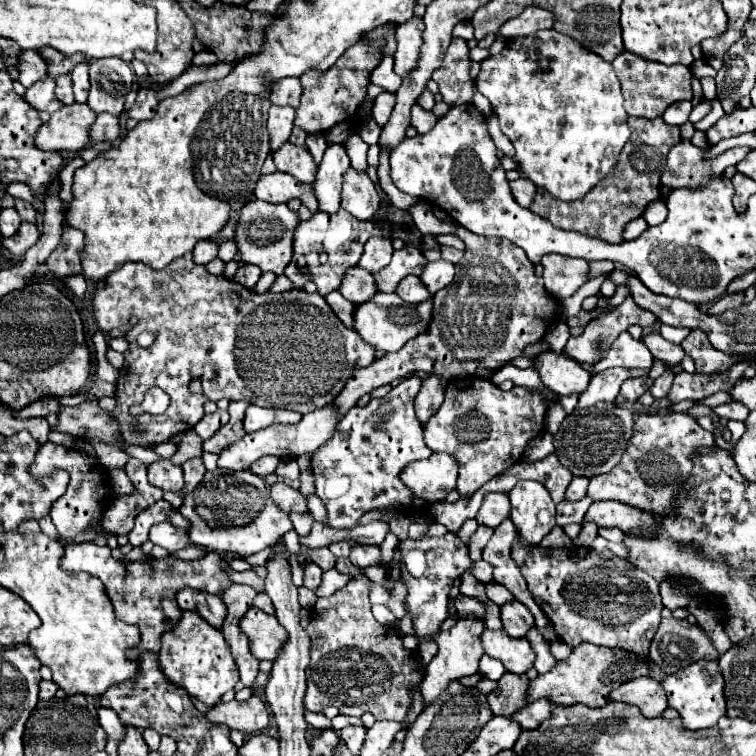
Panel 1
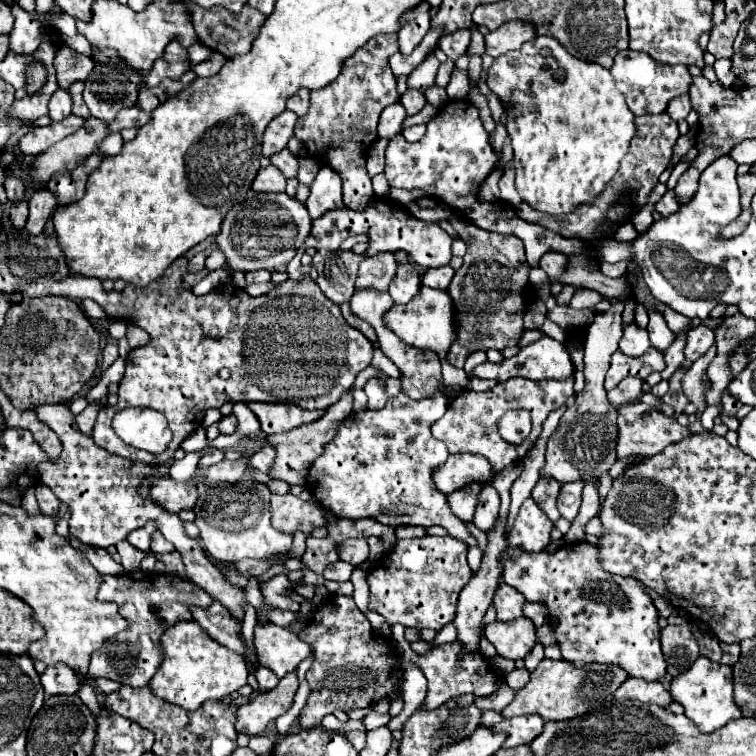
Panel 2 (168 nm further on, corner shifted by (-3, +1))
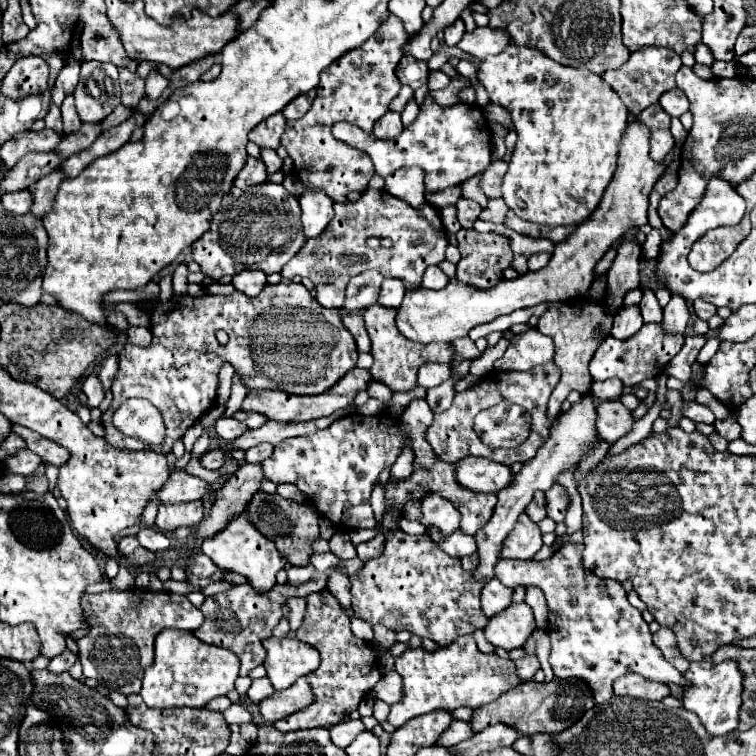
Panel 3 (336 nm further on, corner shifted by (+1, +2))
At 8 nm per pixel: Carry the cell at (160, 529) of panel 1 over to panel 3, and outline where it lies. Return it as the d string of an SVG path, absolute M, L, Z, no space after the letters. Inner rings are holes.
M142 529L138 535L136 535L138 543L148 549L148 551L154 551L154 553L160 553L160 551L166 551L170 547L170 539L164 537L162 533L158 533L156 529Z

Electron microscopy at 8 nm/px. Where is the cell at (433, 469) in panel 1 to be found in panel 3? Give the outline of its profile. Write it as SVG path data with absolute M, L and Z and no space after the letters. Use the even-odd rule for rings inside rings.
M464 457L456 463L456 477L466 489L482 493L498 493L514 481L514 473L508 465L486 457Z

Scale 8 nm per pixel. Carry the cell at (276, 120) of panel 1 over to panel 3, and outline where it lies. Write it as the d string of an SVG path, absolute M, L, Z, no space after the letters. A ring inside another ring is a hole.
M276 113L272 117L268 117L266 121L262 121L256 129L252 129L248 133L248 139L252 143L256 143L258 147L268 147L268 149L276 149L280 145L280 137L284 133L284 125L286 119L282 113Z

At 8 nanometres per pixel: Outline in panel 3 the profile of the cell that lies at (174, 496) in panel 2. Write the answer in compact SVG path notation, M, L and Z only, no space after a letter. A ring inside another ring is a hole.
M188 501L184 505L160 505L156 527L166 531L176 531L178 527L196 527L204 517L202 501Z

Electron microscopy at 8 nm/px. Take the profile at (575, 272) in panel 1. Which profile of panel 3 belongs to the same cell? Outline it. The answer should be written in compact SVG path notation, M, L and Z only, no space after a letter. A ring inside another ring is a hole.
M534 253L530 259L528 259L528 269L530 271L538 271L542 269L544 265L548 265L550 261L550 253Z

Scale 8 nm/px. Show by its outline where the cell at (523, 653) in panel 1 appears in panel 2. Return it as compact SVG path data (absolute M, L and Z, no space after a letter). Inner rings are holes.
M528 618L516 622L492 622L484 628L484 636L496 648L498 656L508 660L524 660L536 644L536 628Z

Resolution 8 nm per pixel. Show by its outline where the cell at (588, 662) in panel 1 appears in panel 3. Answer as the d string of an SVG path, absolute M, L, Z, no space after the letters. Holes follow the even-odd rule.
M554 679L550 683L526 681L522 685L516 685L508 693L502 693L496 701L478 707L470 723L474 733L480 733L488 725L504 723L520 731L522 735L534 735L534 733L556 735L568 729L570 725L574 725L592 707L594 707L592 693L588 693L588 687L584 687L582 681L576 681L576 679Z

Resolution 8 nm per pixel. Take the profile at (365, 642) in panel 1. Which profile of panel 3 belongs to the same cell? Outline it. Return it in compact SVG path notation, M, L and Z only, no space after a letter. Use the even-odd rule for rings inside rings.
M324 589L306 597L306 617L300 629L296 631L296 639L310 643L322 655L320 669L310 673L306 679L312 683L316 701L308 709L302 709L286 719L274 723L278 731L296 731L296 729L312 729L336 725L342 721L342 713L346 709L358 709L358 703L368 695L368 691L380 681L378 655L374 647L362 639L358 639L350 631L350 619L344 617L344 611L336 605L336 599Z

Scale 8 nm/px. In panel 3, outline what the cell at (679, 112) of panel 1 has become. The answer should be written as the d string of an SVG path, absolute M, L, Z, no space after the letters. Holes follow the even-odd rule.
M670 89L660 97L660 107L670 115L670 117L680 117L682 113L688 111L688 99L680 89Z

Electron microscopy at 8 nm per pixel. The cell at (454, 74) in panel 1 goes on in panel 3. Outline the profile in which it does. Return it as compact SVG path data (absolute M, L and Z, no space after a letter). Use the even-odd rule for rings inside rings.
M456 19L452 25L448 25L444 29L444 41L446 41L446 45L456 45L464 33L466 33L464 31L464 21Z

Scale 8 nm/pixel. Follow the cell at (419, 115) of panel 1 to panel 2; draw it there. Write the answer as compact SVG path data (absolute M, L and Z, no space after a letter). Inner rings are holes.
M406 90L406 94L400 98L400 104L406 108L406 112L408 114L416 114L416 112L420 112L422 108L424 108L424 104L426 104L426 98L424 98L424 94L422 92L414 92L414 90Z

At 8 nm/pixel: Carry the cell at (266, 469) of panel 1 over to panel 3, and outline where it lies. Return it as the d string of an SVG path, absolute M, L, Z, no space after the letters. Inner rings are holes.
M268 443L250 447L250 449L246 449L246 463L260 463L266 457L270 457L272 451L274 451L274 445L268 445Z

